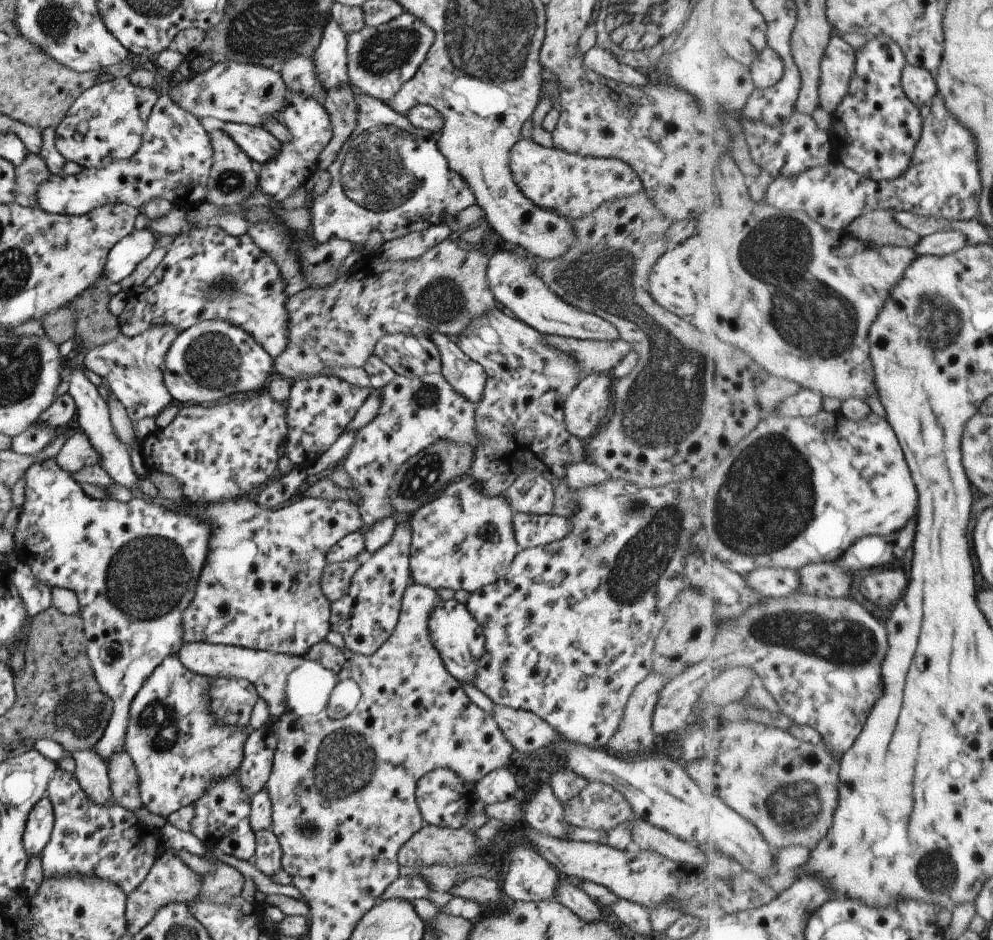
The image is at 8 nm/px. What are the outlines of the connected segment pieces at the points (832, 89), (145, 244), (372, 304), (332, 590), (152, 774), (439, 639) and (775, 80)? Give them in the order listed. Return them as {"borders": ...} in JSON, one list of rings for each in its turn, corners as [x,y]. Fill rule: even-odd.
{"borders":[[[[834,34],[822,61],[820,98],[822,107],[830,114],[840,108],[850,94],[850,84],[858,68],[856,48],[840,34]]],[[[146,228],[133,230],[112,246],[103,275],[112,283],[130,276],[136,266],[156,248],[156,240]]],[[[446,239],[444,242],[440,242],[440,244],[437,244],[434,248],[430,248],[426,254],[422,254],[420,258],[416,258],[416,260],[406,260],[406,262],[395,260],[394,262],[390,262],[390,260],[384,260],[384,258],[380,258],[375,254],[362,257],[352,268],[345,273],[341,273],[340,278],[338,278],[332,286],[328,286],[326,290],[324,290],[324,288],[304,289],[286,300],[286,310],[288,310],[288,346],[286,346],[282,354],[273,358],[274,372],[280,374],[282,378],[293,382],[298,378],[309,378],[313,377],[315,374],[331,373],[338,370],[338,368],[363,368],[369,356],[374,354],[376,343],[385,334],[398,333],[416,336],[424,335],[428,337],[432,334],[432,330],[434,330],[434,332],[438,330],[440,334],[446,334],[446,336],[460,334],[474,318],[484,316],[484,314],[488,314],[490,310],[494,310],[494,308],[499,306],[495,301],[486,278],[488,263],[488,256],[486,256],[484,252],[481,252],[478,248],[466,250],[466,248],[460,246],[460,243],[458,244],[458,242],[454,242],[452,239]]],[[[352,558],[348,561],[328,563],[324,572],[322,572],[322,592],[328,600],[338,602],[350,588],[352,582],[352,575],[356,574],[356,570],[362,564],[358,562],[357,558]]],[[[178,653],[170,654],[170,656],[166,656],[161,664],[157,666],[156,670],[150,674],[148,680],[146,680],[144,685],[141,686],[130,705],[128,728],[126,728],[126,738],[124,738],[124,750],[130,755],[132,762],[134,762],[134,766],[136,766],[138,772],[138,784],[140,784],[140,798],[143,802],[143,806],[146,807],[148,812],[151,812],[156,816],[161,816],[167,819],[180,807],[192,805],[197,800],[200,800],[200,796],[206,792],[206,788],[208,788],[212,782],[216,782],[216,780],[220,780],[220,778],[228,778],[230,774],[236,773],[240,768],[240,764],[242,764],[244,745],[246,740],[248,740],[248,735],[251,729],[249,726],[246,726],[246,728],[238,728],[238,726],[220,724],[218,718],[214,718],[214,716],[210,714],[208,682],[210,682],[210,677],[199,675],[188,670],[182,662],[180,662]]],[[[456,599],[440,600],[440,604],[430,614],[428,632],[430,632],[430,642],[440,653],[446,670],[457,678],[458,682],[473,684],[472,680],[478,670],[478,662],[484,654],[484,630],[476,622],[472,613],[468,612],[466,605],[460,604]]],[[[769,46],[753,62],[752,69],[758,89],[766,91],[775,87],[784,78],[786,63],[782,56]]]]}

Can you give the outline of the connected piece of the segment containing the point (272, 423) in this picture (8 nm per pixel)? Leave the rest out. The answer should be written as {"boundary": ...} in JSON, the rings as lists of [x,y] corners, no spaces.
{"boundary":[[[266,389],[252,398],[247,395],[236,396],[228,404],[214,404],[212,407],[184,405],[183,408],[179,408],[178,415],[172,423],[139,440],[138,444],[147,468],[164,472],[178,480],[183,492],[183,501],[198,506],[228,502],[232,498],[253,495],[257,487],[266,484],[278,471],[280,444],[287,440],[288,436],[286,410],[287,406],[272,400]]]}

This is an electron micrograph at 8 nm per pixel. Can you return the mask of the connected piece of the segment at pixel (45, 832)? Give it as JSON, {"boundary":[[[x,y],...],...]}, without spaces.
{"boundary":[[[47,796],[42,797],[28,815],[23,834],[23,846],[29,856],[41,856],[50,840],[54,826],[54,811]]]}

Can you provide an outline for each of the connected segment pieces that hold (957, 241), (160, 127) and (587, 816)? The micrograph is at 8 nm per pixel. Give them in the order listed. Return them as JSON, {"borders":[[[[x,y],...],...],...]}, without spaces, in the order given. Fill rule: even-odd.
{"borders":[[[[957,230],[940,231],[936,234],[923,237],[917,250],[919,256],[948,256],[964,250],[969,245],[968,236]]],[[[160,94],[148,117],[142,144],[130,160],[112,162],[104,168],[83,168],[75,175],[50,175],[46,182],[38,186],[36,202],[42,210],[50,214],[72,216],[88,214],[94,208],[104,206],[104,204],[128,204],[136,209],[142,209],[154,198],[166,198],[174,207],[189,211],[206,201],[206,182],[209,180],[211,168],[212,144],[200,119],[174,104],[169,95]]],[[[601,782],[588,783],[563,807],[564,822],[595,831],[609,831],[634,818],[632,806],[622,793]]]]}

